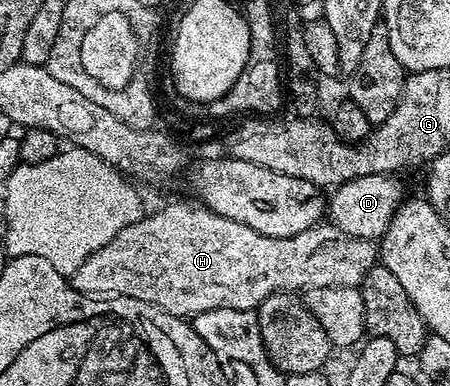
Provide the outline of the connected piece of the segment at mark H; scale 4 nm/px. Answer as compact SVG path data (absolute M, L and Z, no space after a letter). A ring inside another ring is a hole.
M173 202L170 206L165 206L162 210L155 211L150 218L149 215L142 216L135 224L123 228L123 232L119 232L110 242L103 244L103 248L91 252L91 256L87 256L85 263L71 276L71 284L81 294L104 296L107 298L134 298L135 300L143 300L147 304L157 306L159 309L165 310L177 318L189 320L196 315L208 310L214 310L215 308L256 310L263 300L267 300L267 296L278 292L304 292L310 288L360 287L363 276L367 276L367 272L372 266L378 265L379 262L379 246L376 241L368 238L356 238L332 224L318 224L307 228L303 232L299 232L295 236L276 238L275 236L263 236L259 232L255 232L255 228L247 228L247 224L239 224L235 220L227 220L223 216L219 216L214 210L205 209L204 205L196 205L188 206L185 202Z

